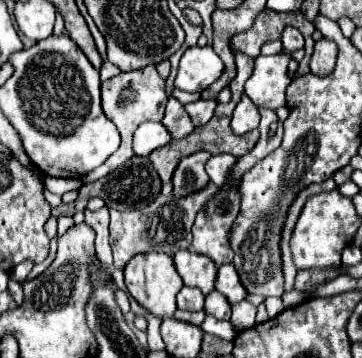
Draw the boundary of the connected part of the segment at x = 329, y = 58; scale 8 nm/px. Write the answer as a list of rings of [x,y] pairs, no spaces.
[[[322,38],[320,42],[316,42],[316,50],[314,56],[310,60],[310,70],[312,74],[330,74],[334,70],[336,64],[336,56],[338,56],[338,46],[326,38]]]

